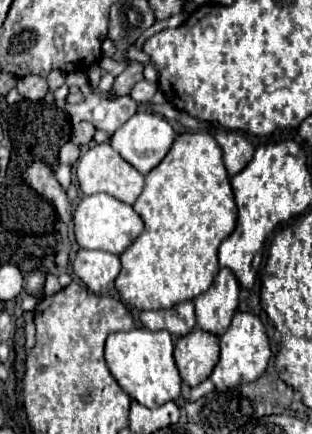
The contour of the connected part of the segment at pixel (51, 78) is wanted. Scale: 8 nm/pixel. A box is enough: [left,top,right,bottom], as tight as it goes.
[47,70,66,91]

